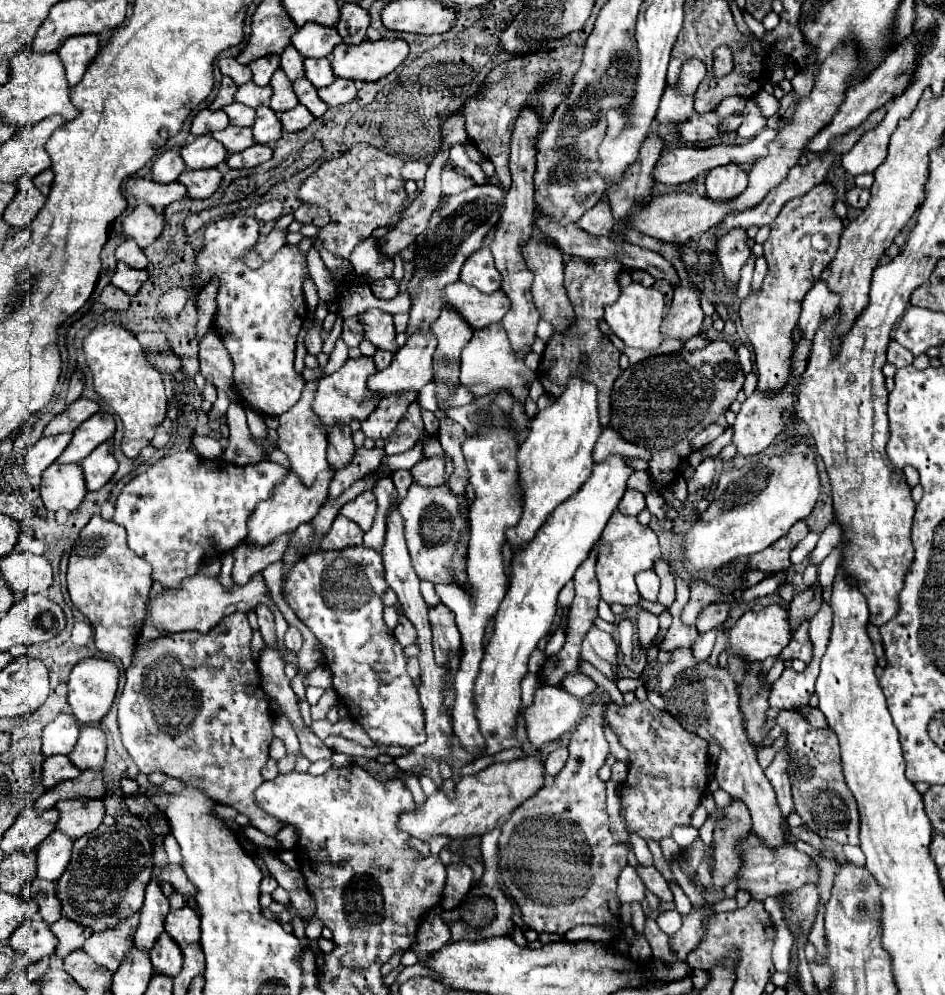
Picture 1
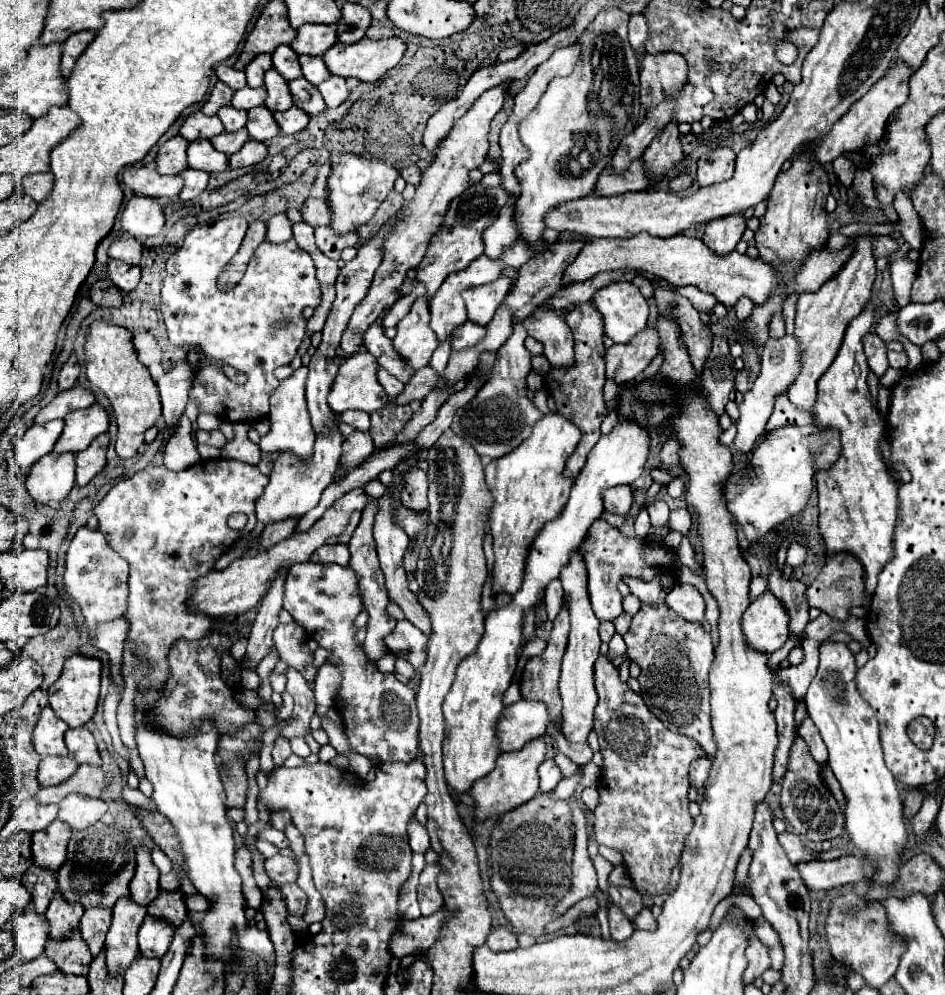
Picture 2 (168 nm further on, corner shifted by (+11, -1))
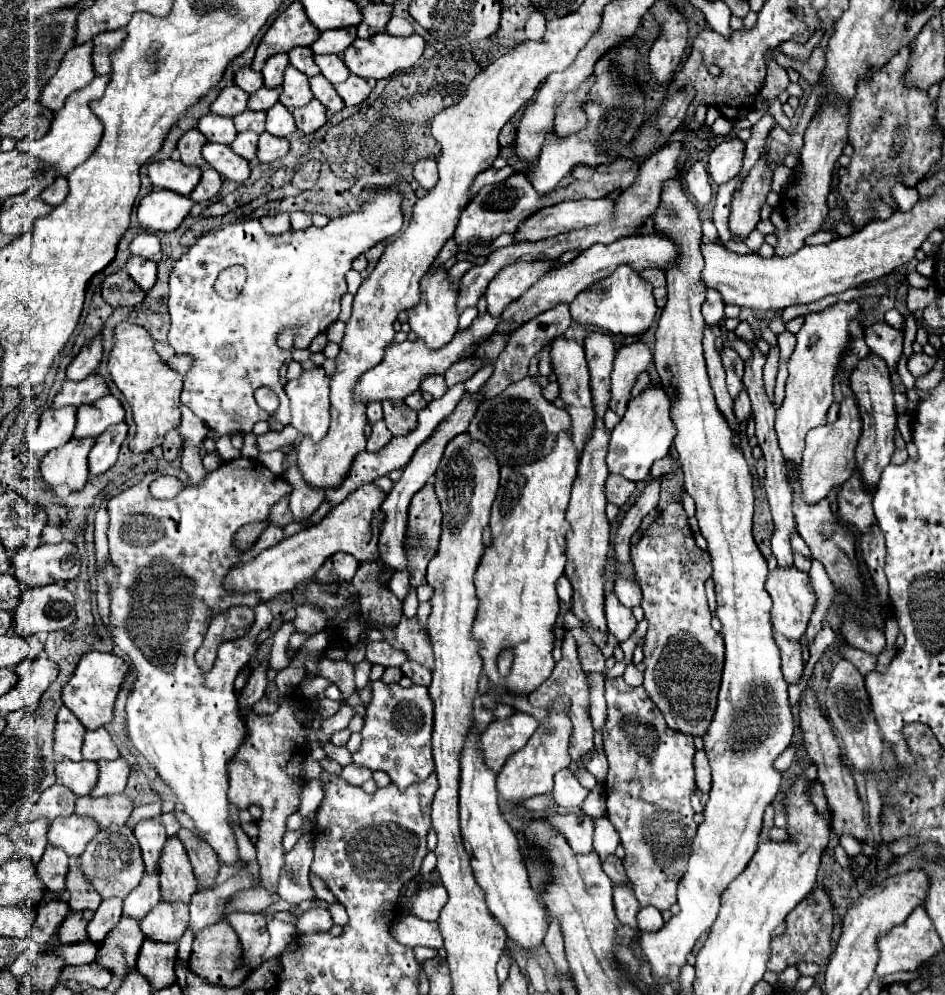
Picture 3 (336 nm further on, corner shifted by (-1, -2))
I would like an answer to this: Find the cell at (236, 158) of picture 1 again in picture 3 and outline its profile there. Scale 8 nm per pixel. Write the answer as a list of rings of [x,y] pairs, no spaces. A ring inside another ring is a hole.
[[[264,132],[260,134],[260,140],[258,140],[258,160],[260,162],[274,162],[278,158],[284,158],[290,150],[290,144],[288,140],[284,138],[272,138],[272,134]]]

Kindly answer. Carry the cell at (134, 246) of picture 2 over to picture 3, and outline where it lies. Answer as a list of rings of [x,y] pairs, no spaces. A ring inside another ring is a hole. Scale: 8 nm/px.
[[[142,232],[142,234],[138,234],[130,242],[130,254],[142,256],[142,258],[152,260],[152,262],[158,262],[160,256],[162,256],[162,252],[160,252],[160,240],[154,234]]]

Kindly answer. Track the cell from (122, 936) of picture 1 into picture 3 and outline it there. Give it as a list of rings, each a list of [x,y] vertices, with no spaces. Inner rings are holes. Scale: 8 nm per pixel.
[[[108,898],[108,902],[102,902],[98,910],[94,912],[92,922],[88,924],[88,936],[92,942],[102,944],[108,932],[120,922],[122,918],[122,900],[120,898]]]

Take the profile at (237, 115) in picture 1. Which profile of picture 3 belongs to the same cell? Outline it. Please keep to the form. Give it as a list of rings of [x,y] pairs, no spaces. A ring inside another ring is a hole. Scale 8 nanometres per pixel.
[[[244,110],[244,112],[234,116],[234,124],[236,124],[238,132],[254,130],[254,132],[262,134],[264,132],[264,120],[266,120],[266,112],[252,112],[252,110]]]

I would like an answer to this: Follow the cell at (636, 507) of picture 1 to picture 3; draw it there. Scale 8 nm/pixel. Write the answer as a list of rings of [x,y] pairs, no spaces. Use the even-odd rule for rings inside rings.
[[[608,476],[608,486],[606,486],[608,502],[616,504],[618,508],[624,508],[628,504],[628,500],[634,496],[634,492],[636,492],[636,484],[634,482],[628,482],[626,478]]]

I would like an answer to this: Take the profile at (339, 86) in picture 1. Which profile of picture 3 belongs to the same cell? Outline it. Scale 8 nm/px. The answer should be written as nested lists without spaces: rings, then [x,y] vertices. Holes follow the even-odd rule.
[[[350,74],[346,82],[340,82],[334,88],[336,88],[336,92],[340,94],[340,98],[344,100],[346,106],[356,106],[356,104],[364,102],[370,94],[368,82],[360,76],[354,76],[354,74]]]

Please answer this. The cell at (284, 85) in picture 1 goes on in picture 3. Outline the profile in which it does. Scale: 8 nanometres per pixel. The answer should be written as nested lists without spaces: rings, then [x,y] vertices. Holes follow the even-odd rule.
[[[288,66],[284,70],[280,102],[286,108],[294,110],[294,108],[308,104],[310,100],[312,100],[312,92],[310,92],[310,86],[308,86],[308,78],[304,74],[300,74],[300,70],[296,70],[294,66]]]

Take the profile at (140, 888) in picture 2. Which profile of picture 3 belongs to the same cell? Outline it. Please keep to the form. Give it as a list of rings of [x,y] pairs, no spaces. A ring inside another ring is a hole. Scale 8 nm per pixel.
[[[156,818],[142,820],[140,824],[136,824],[134,834],[136,834],[140,848],[142,848],[142,858],[144,858],[144,864],[146,864],[146,876],[158,874],[160,872],[158,862],[160,862],[162,848],[164,848],[164,842],[166,842],[164,826]]]

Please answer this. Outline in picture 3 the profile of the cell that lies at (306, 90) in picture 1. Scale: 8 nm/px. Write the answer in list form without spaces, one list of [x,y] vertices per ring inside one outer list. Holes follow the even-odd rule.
[[[322,74],[314,76],[314,78],[310,80],[310,86],[312,86],[314,98],[320,100],[330,112],[338,112],[338,110],[344,108],[344,102],[340,102],[340,96],[336,94],[334,86],[332,86]]]

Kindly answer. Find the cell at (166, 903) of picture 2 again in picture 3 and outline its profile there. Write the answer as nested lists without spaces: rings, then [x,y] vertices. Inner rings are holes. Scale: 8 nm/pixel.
[[[176,836],[168,838],[164,844],[164,854],[160,860],[160,892],[164,902],[184,902],[190,904],[198,882],[192,872],[190,860],[184,846]]]

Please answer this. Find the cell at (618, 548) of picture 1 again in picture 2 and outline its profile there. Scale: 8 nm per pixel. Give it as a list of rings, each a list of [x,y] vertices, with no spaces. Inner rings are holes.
[[[598,519],[590,531],[588,537],[584,541],[584,561],[588,567],[588,593],[590,593],[590,601],[594,607],[594,613],[600,621],[614,621],[620,613],[622,613],[622,597],[618,591],[618,581],[624,575],[632,575],[644,581],[654,579],[654,569],[648,567],[642,559],[642,547],[644,541],[642,539],[626,539],[618,533],[616,527],[608,525],[606,521]]]

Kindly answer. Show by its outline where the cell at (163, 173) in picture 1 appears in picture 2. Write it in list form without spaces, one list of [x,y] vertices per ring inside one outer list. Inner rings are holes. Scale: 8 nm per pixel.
[[[176,135],[164,145],[160,145],[156,157],[156,171],[162,175],[178,175],[180,171],[188,169],[186,149],[188,149],[188,141],[182,135]]]

